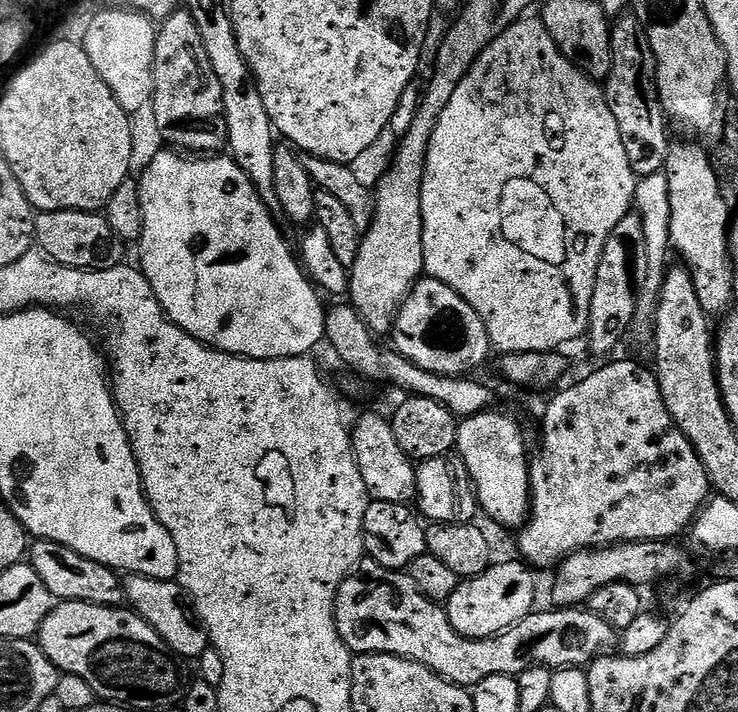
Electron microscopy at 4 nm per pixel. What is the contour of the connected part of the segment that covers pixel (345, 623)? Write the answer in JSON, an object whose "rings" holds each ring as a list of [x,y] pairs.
{"rings":[[[368,558],[359,565],[357,571],[347,576],[336,592],[336,625],[342,642],[346,642],[349,652],[363,654],[390,654],[418,662],[442,679],[469,690],[476,687],[482,678],[494,678],[494,674],[521,676],[531,668],[584,668],[597,656],[615,649],[618,644],[617,629],[610,627],[598,614],[580,606],[556,606],[553,612],[534,610],[522,622],[510,626],[497,636],[487,636],[485,640],[466,638],[454,630],[447,611],[433,600],[427,600],[414,586],[410,577],[400,570],[384,568],[375,560]]]}

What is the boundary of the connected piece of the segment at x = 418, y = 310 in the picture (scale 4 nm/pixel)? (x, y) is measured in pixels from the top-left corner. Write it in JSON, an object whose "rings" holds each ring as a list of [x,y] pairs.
{"rings":[[[421,278],[402,302],[396,324],[390,333],[391,343],[406,359],[434,374],[468,376],[488,360],[493,351],[486,326],[458,293],[442,282]]]}

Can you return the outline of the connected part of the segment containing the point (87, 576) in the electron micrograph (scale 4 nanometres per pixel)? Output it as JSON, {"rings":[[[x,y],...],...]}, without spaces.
{"rings":[[[36,540],[29,547],[26,556],[38,578],[46,582],[46,590],[50,590],[50,594],[57,601],[77,600],[107,608],[115,608],[125,603],[124,580],[113,569],[102,566],[58,542]]]}

